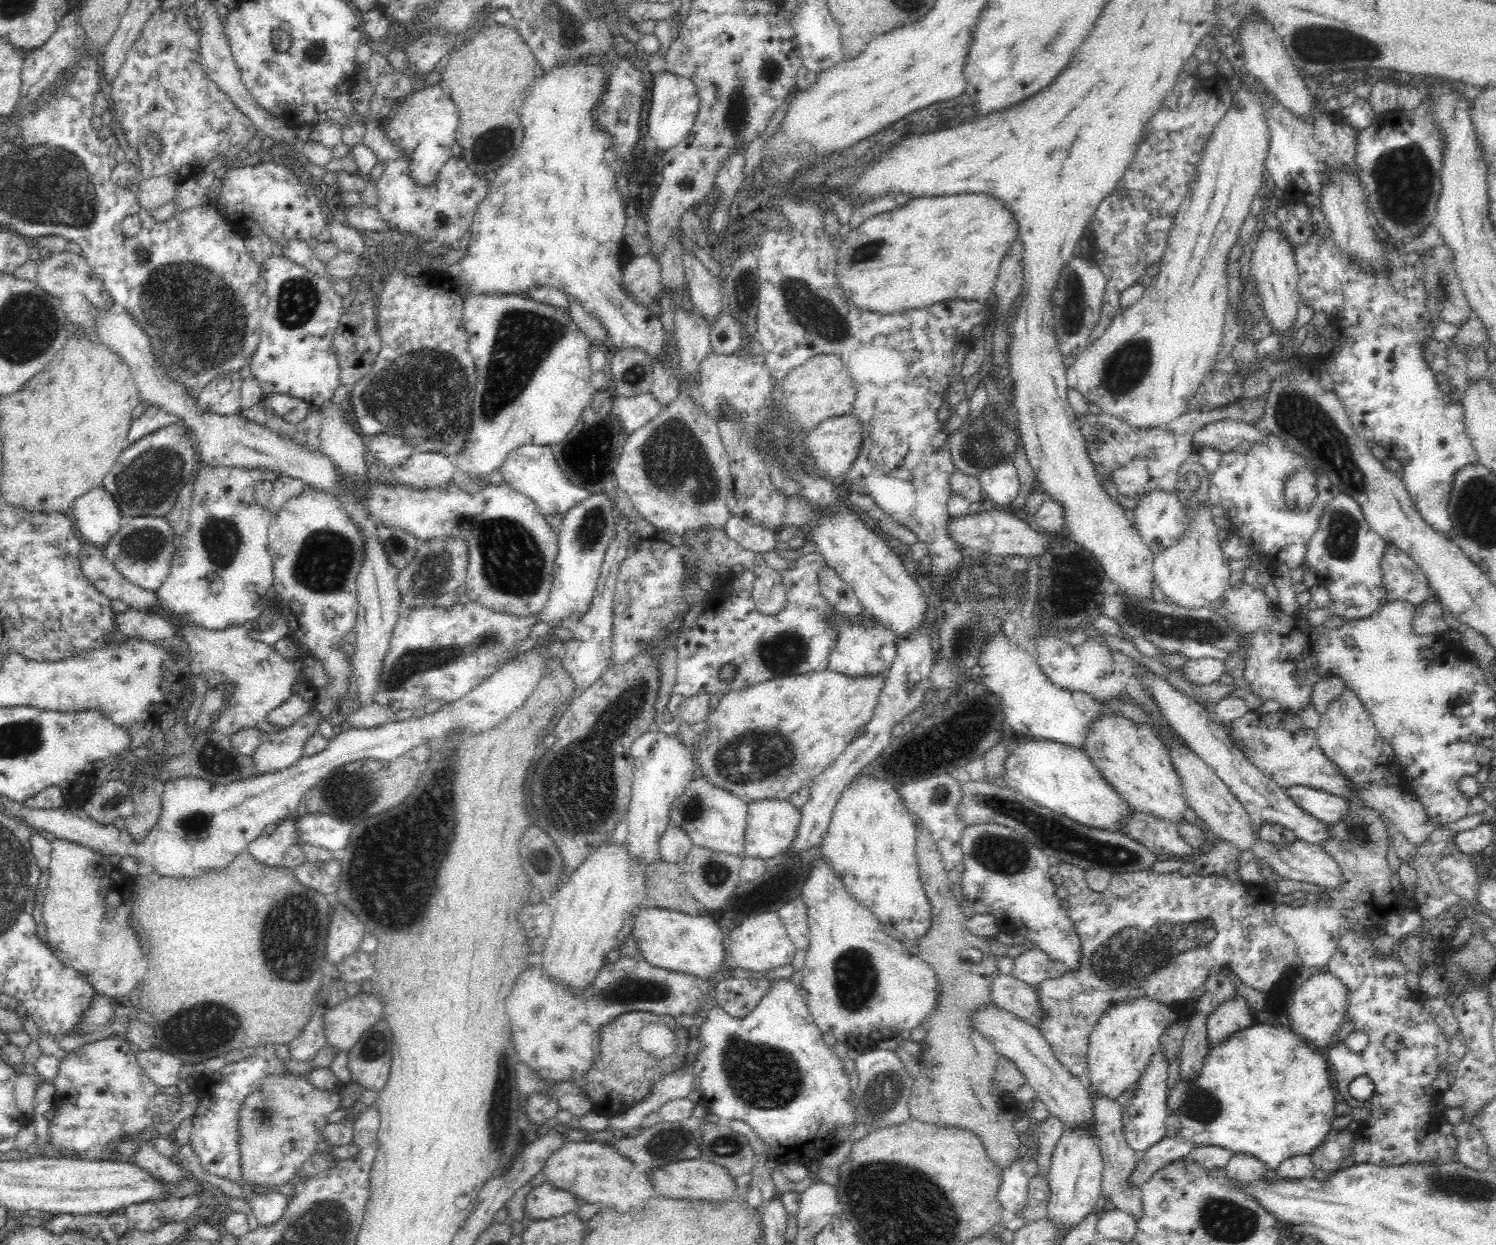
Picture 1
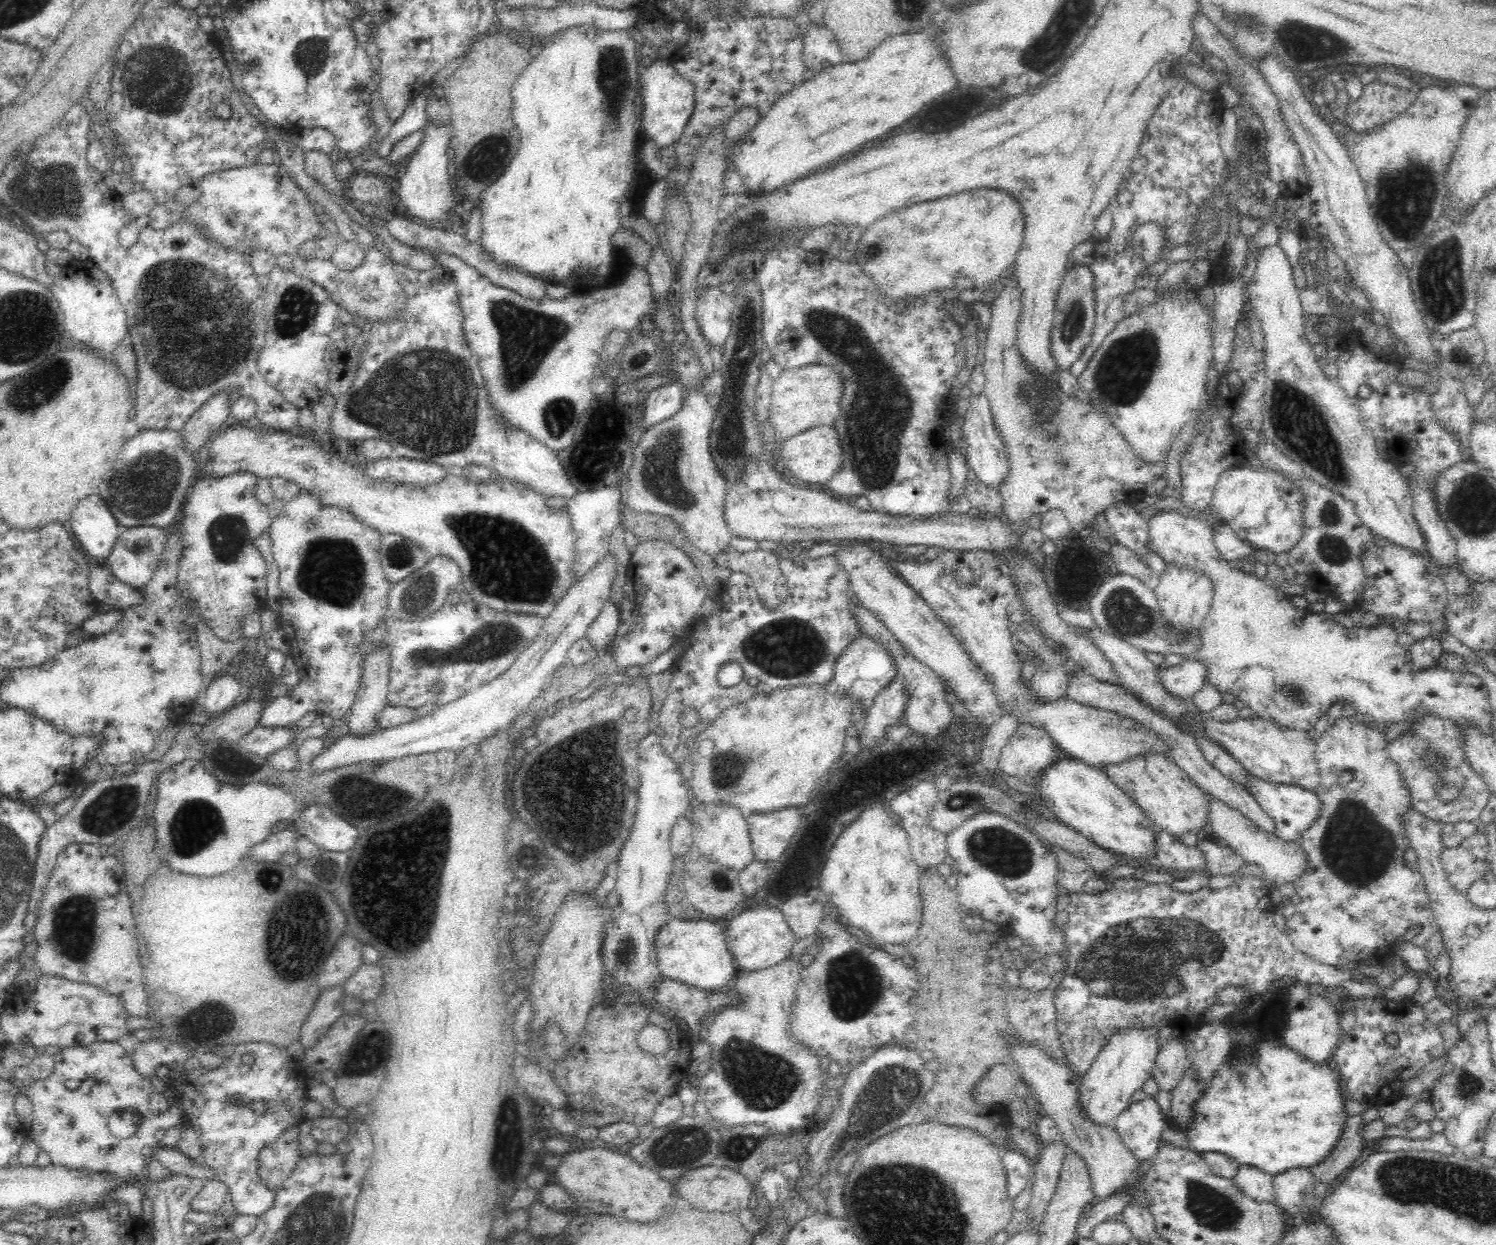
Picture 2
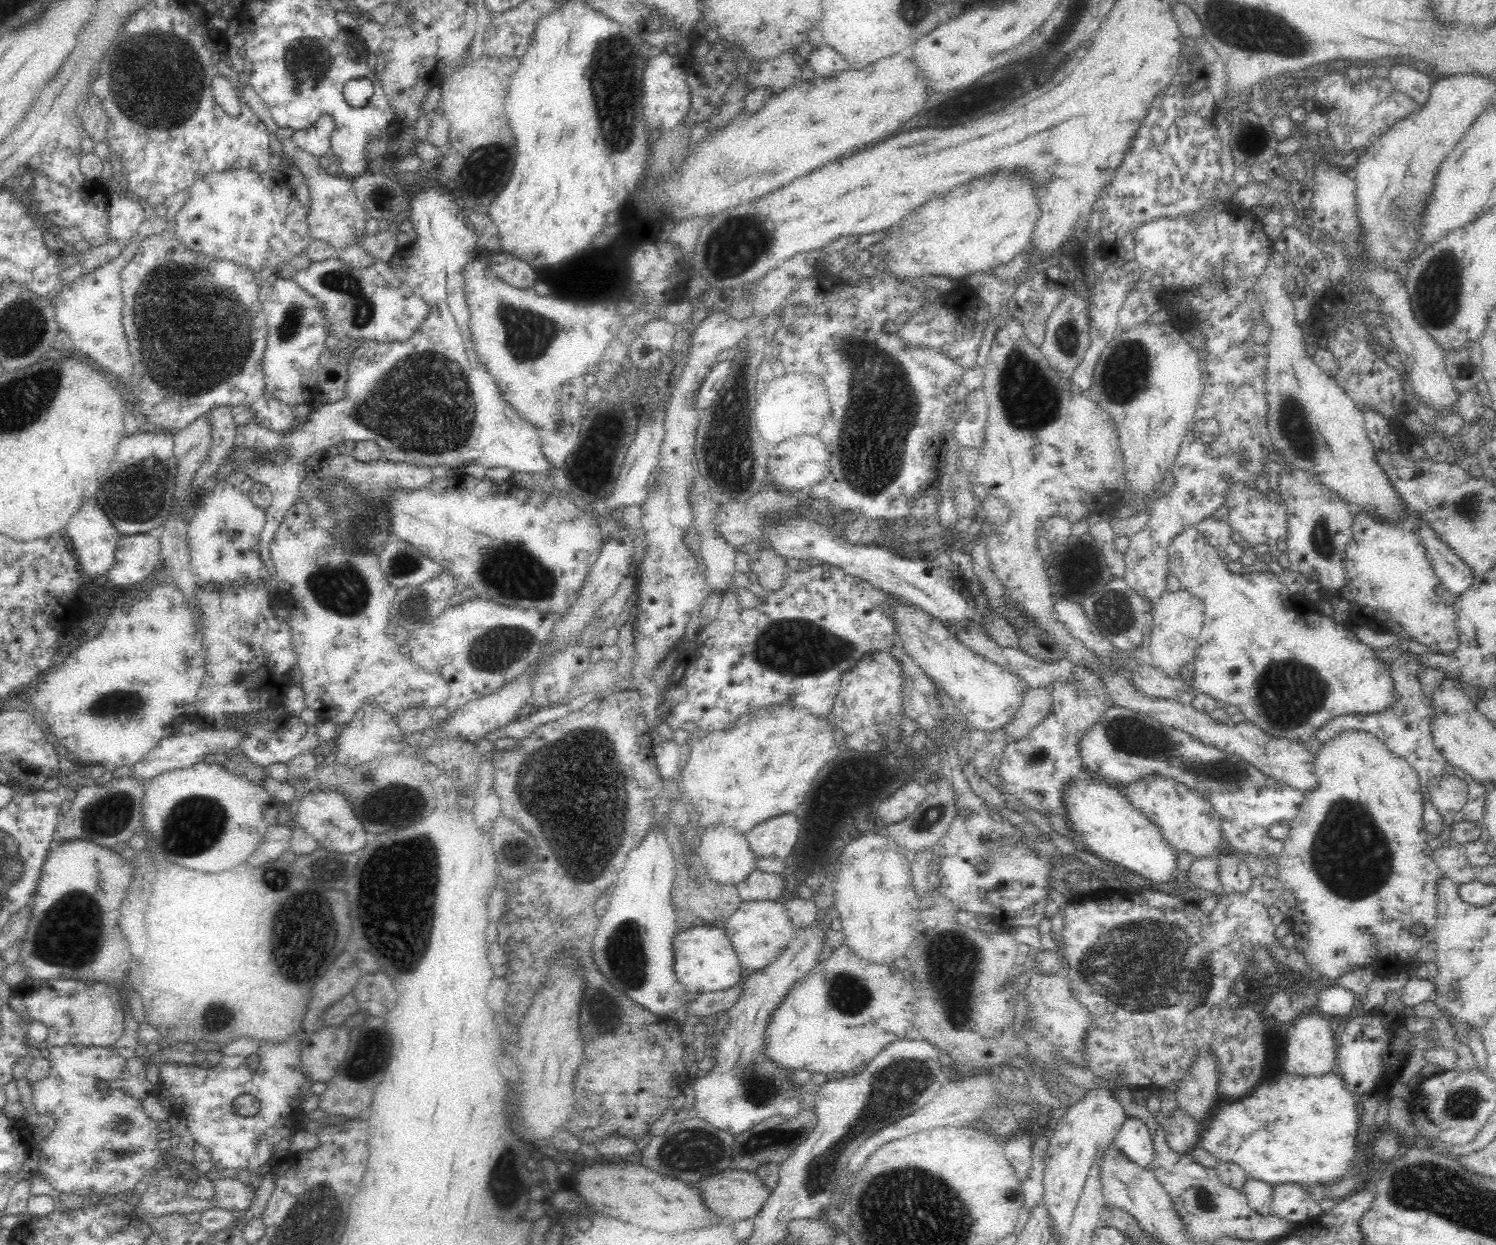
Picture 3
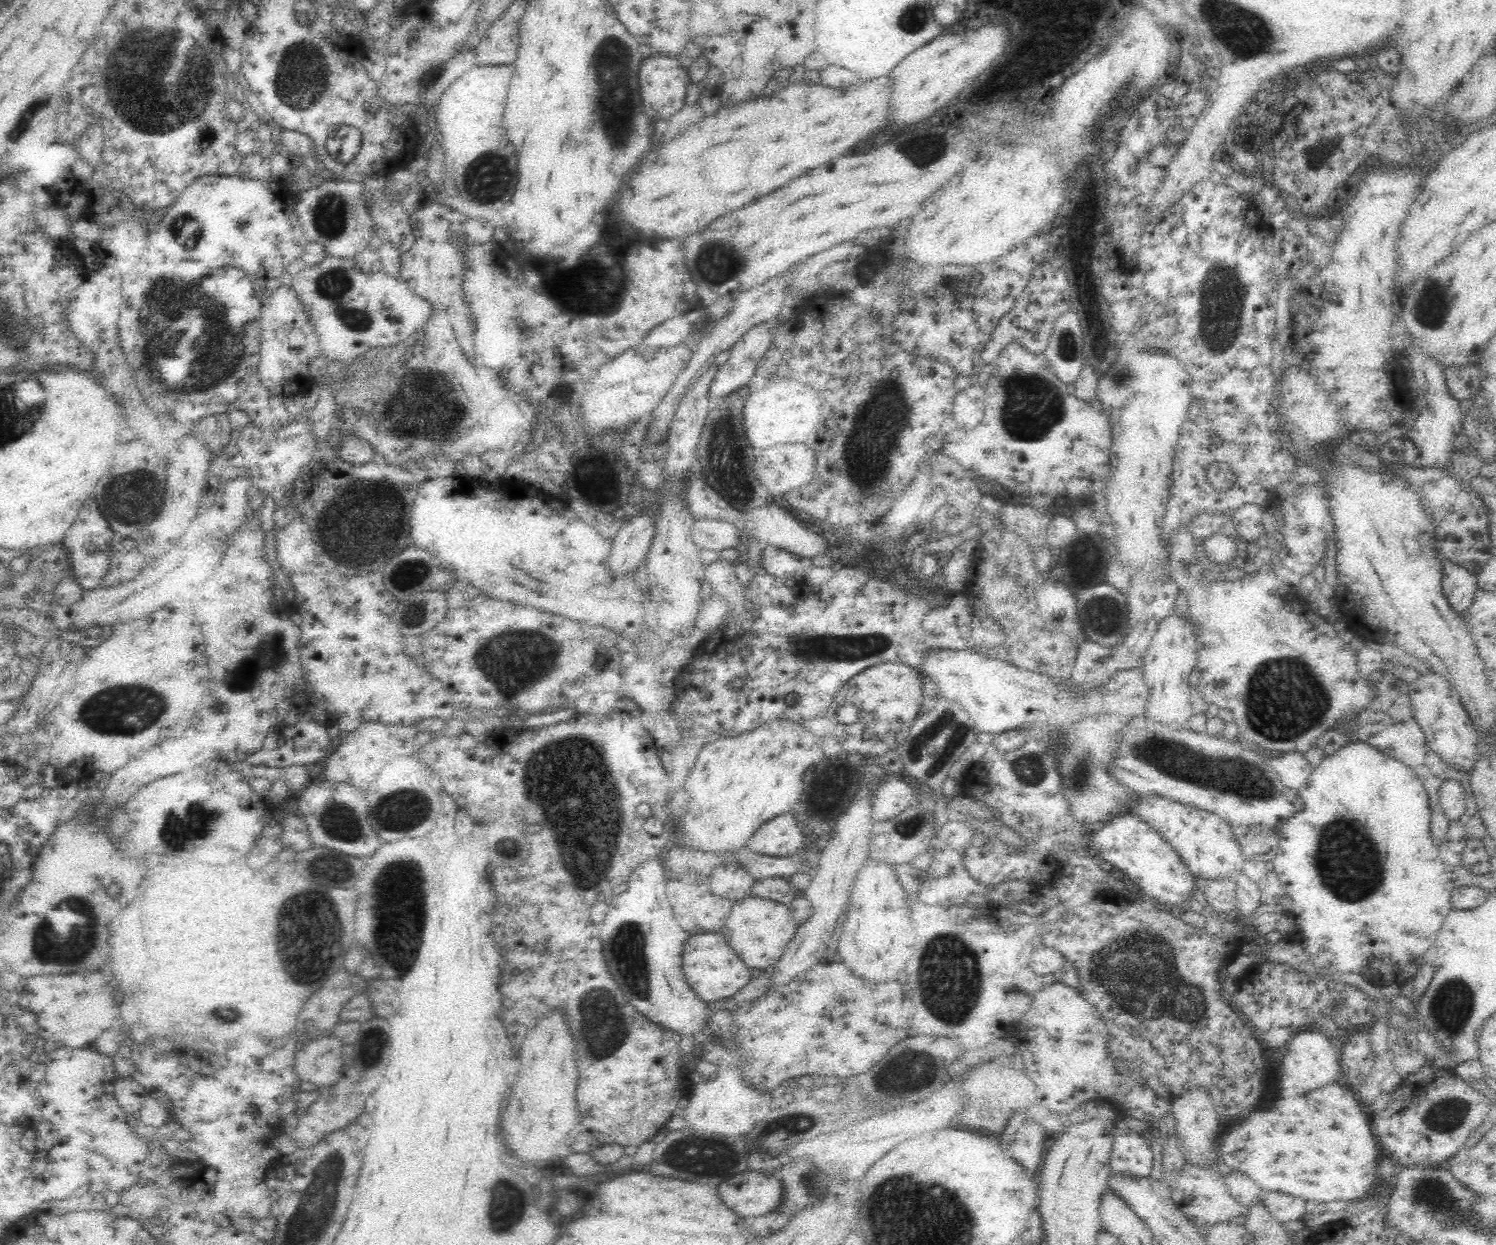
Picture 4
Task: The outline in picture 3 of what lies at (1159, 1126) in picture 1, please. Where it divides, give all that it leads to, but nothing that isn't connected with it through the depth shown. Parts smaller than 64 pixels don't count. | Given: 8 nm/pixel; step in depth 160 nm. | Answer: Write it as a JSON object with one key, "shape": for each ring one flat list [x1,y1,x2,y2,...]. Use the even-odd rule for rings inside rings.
{"shape":[[1127,1118,1113,1140,1113,1147,1133,1165,1151,1169,1155,1151,1150,1131,1144,1121]]}

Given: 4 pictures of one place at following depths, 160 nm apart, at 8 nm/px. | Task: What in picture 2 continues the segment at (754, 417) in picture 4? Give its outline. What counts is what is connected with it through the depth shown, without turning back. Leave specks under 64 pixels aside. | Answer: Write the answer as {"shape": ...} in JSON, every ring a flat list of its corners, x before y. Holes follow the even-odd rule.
{"shape":[[803,366,798,370,786,370,772,384,770,422,778,444,805,430,817,426,833,426,840,414,840,378,826,366]]}

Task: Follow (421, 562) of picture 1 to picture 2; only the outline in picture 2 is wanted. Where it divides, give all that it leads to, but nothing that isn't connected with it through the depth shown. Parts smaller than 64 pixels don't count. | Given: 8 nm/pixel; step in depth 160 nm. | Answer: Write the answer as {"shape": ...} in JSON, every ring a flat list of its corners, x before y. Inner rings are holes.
{"shape":[[444,555,430,558,423,569,413,572,404,580,391,586,389,590,389,615,408,623,414,619,429,617,433,612,442,607,446,596,450,598,448,592,452,592,454,588,460,588,460,586,461,572,454,561,446,559]]}

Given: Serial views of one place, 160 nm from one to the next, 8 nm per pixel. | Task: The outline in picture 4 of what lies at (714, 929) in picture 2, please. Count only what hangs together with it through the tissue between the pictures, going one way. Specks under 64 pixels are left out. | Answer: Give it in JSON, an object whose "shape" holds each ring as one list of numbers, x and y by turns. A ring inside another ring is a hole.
{"shape":[[691,927,689,939,683,948,682,972,692,990,705,1003,719,1003,734,998,750,982,755,971,732,952,726,940,718,932,704,933]]}

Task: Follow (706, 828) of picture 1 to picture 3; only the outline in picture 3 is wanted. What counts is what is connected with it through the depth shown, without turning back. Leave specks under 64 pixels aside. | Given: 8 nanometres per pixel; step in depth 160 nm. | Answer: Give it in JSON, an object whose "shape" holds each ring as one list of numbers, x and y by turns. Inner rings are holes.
{"shape":[[718,825,700,830,700,835,696,869,703,878,716,881,716,883,738,886,756,869,756,856,748,848,748,841,742,833]]}

